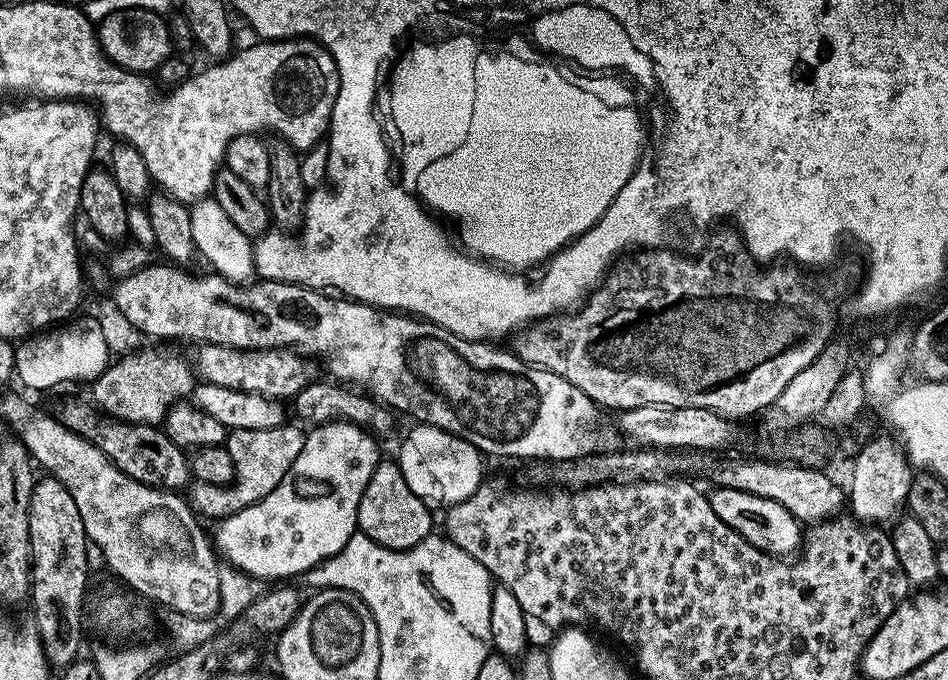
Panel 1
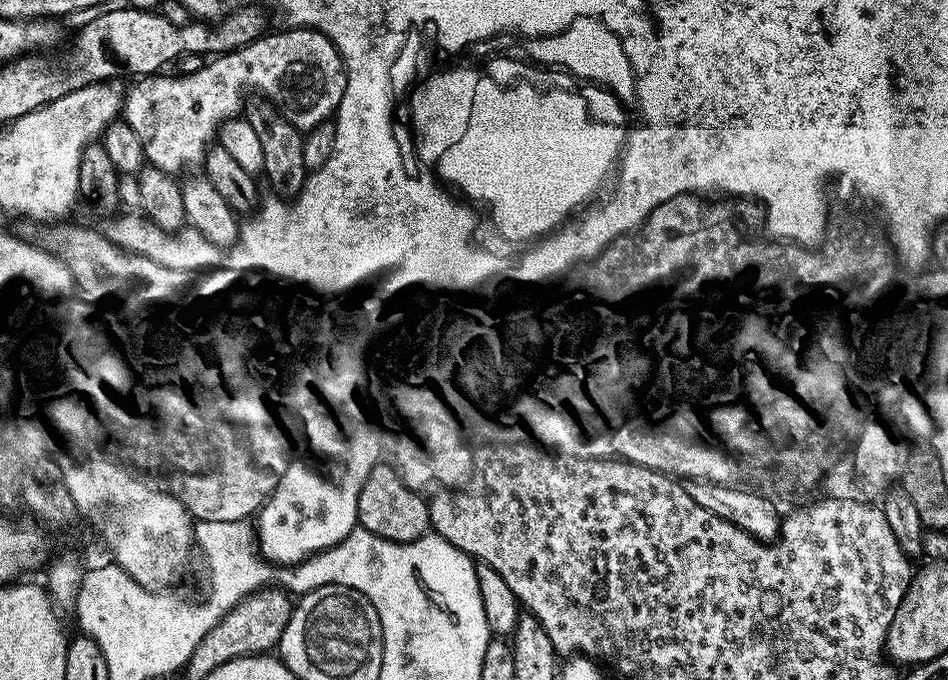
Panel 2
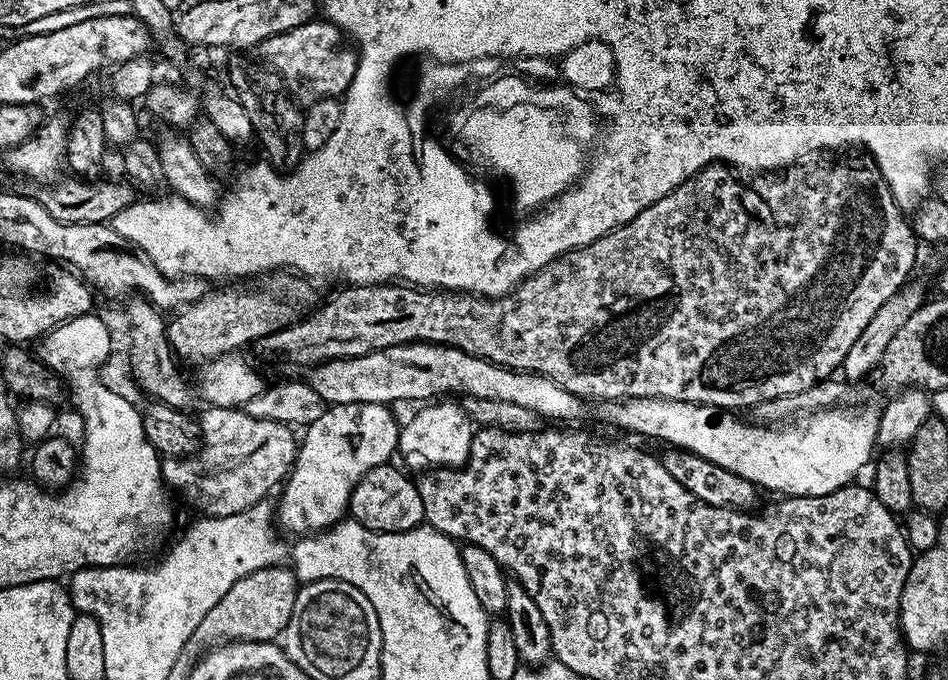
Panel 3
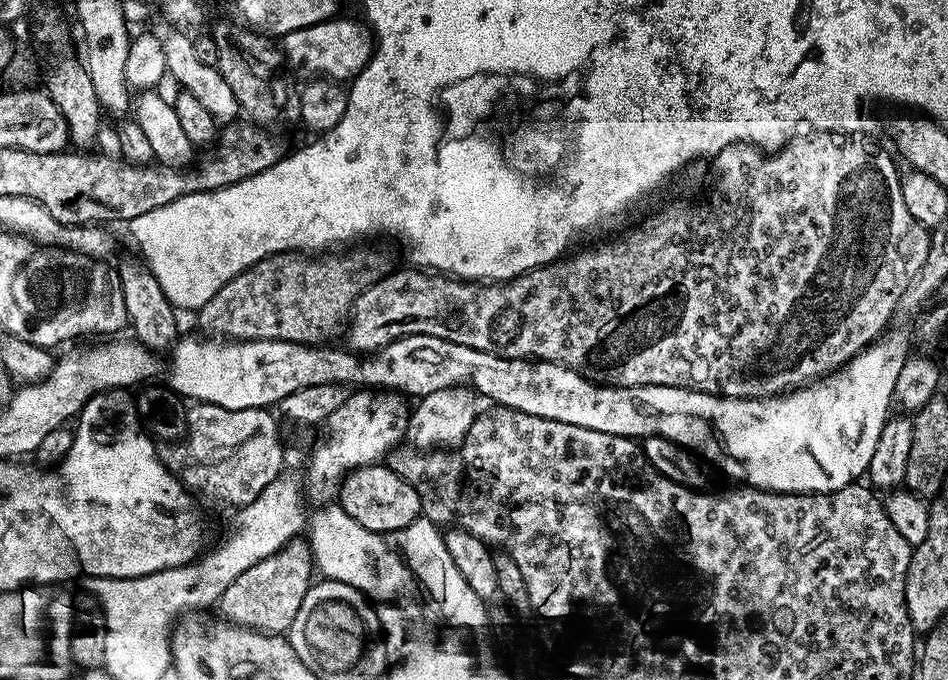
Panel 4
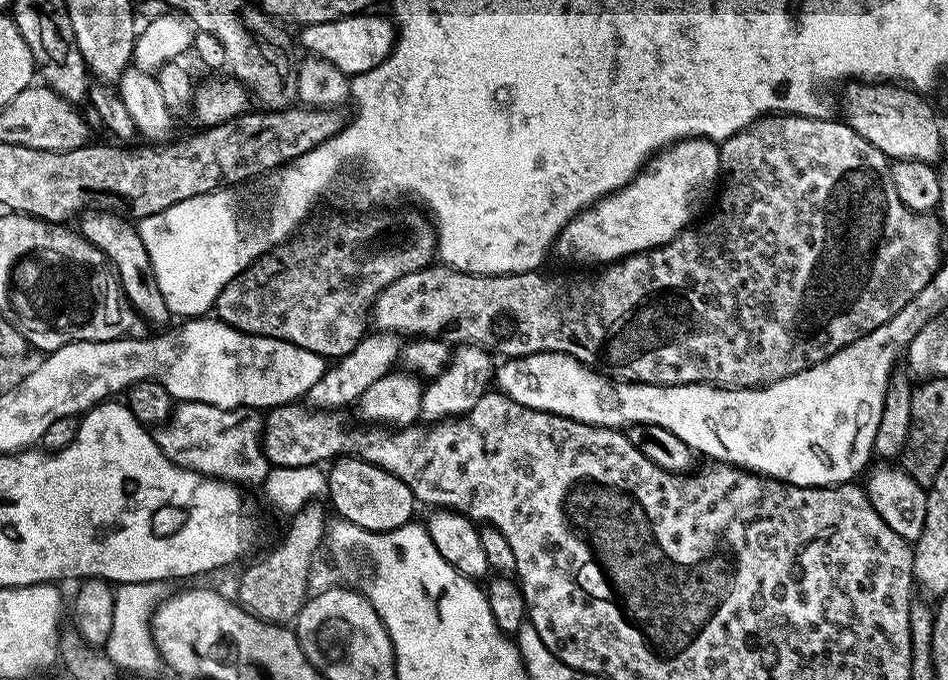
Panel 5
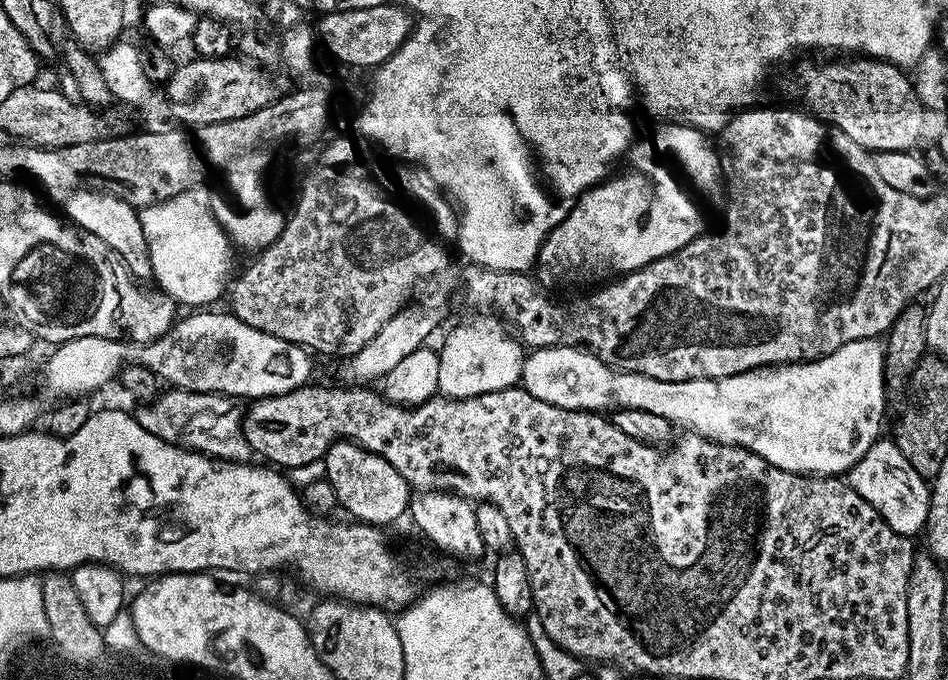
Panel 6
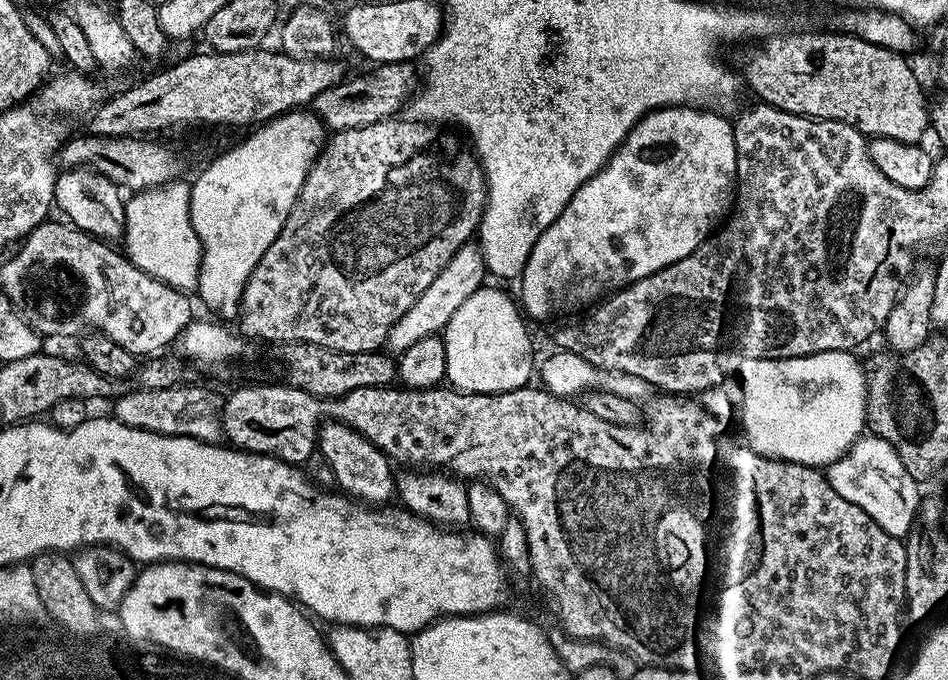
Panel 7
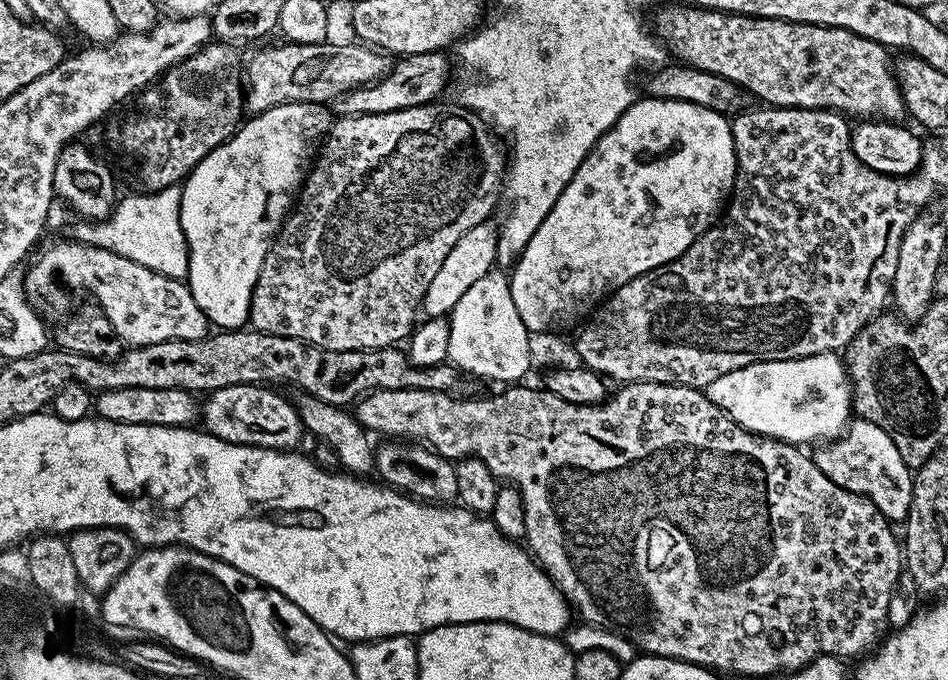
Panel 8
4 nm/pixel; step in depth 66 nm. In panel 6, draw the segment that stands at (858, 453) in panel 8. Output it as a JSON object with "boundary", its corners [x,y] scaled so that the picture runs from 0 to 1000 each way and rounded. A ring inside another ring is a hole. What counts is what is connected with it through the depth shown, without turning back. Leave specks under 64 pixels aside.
{"boundary":[[[944,646],[923,647],[909,668],[907,678],[895,690],[892,710],[909,732],[914,732],[914,738],[918,738],[922,750],[926,750],[926,756],[937,769],[939,779],[959,791],[965,790],[965,782],[966,787],[974,784],[979,760],[981,712],[976,701],[968,697],[968,691],[964,691],[964,685],[960,685],[960,679],[956,679]]]}

